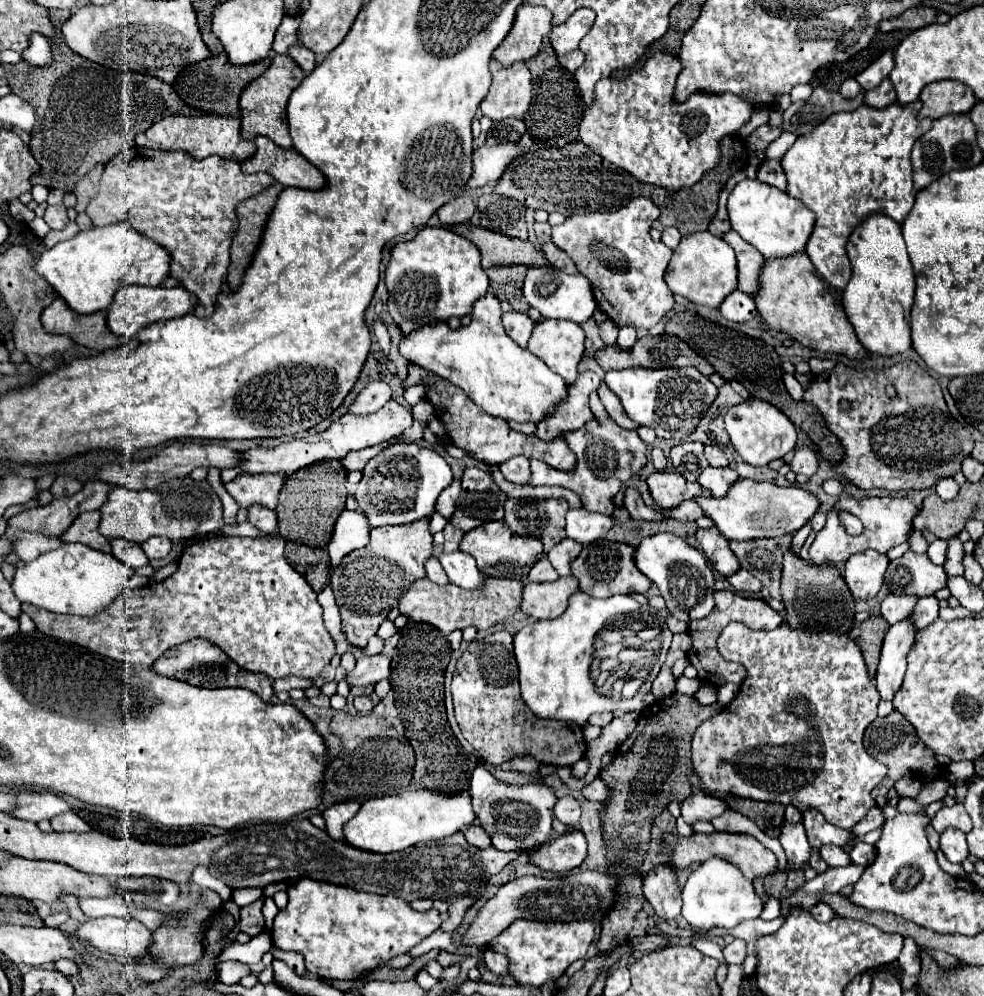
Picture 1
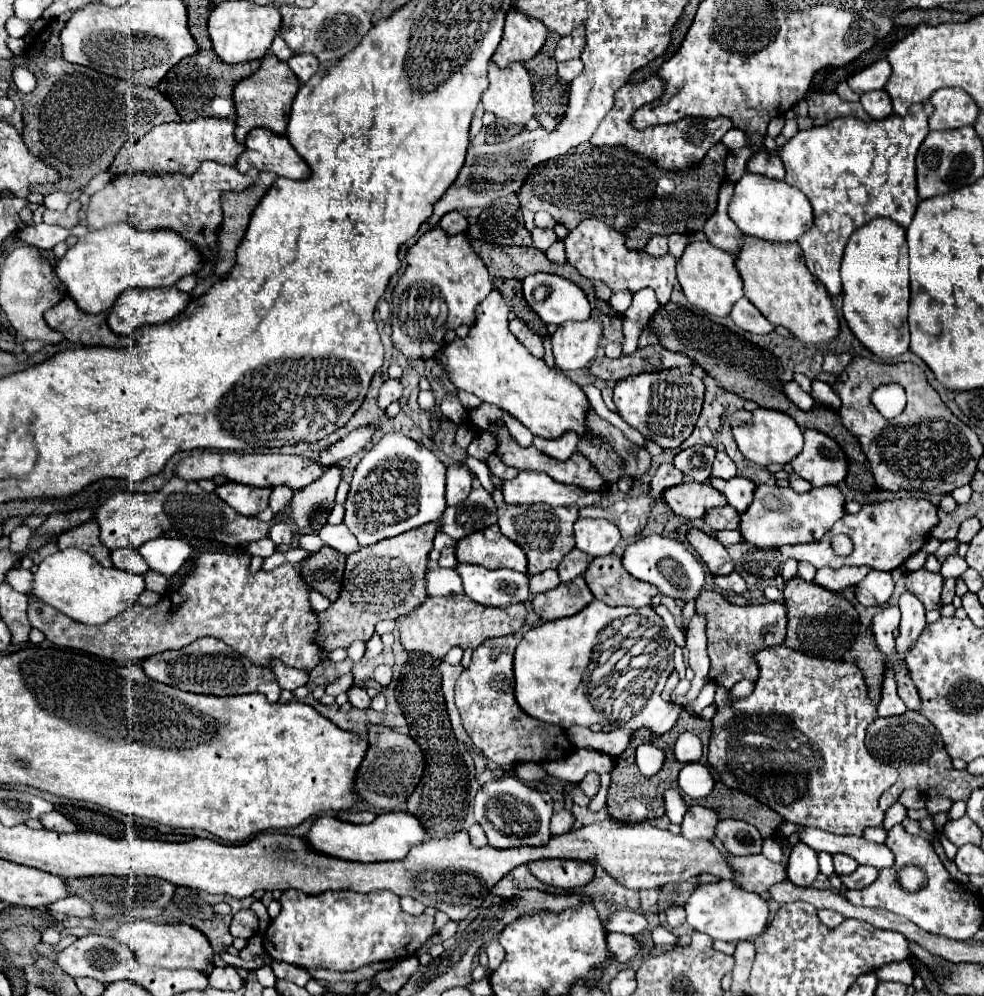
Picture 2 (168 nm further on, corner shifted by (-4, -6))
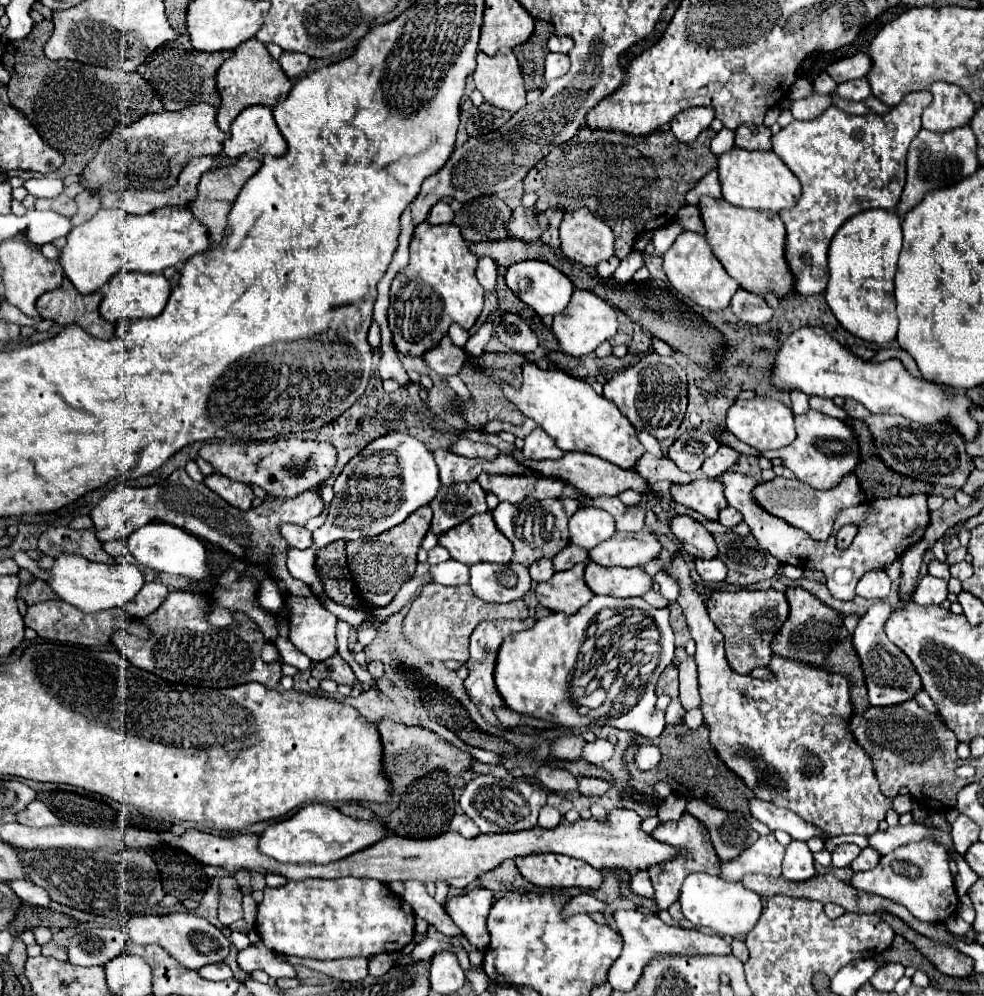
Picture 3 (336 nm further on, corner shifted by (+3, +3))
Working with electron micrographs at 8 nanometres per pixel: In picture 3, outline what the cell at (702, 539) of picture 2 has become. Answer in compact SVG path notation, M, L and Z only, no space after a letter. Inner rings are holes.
M674 516L670 520L670 530L692 558L716 558L718 548L712 534L694 518Z

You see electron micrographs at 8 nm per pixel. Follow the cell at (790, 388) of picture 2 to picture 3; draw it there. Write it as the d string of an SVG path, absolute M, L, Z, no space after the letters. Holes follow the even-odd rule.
M792 392L790 394L790 400L792 400L792 412L794 414L804 414L810 410L808 406L808 396L804 396L802 392Z

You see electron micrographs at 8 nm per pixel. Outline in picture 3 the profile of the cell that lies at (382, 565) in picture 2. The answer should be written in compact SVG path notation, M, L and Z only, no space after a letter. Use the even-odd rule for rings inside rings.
M430 506L418 508L410 514L408 520L404 520L400 526L382 532L380 536L372 540L348 540L346 552L348 552L348 566L354 576L354 582L358 586L358 592L368 604L374 606L388 606L400 586L414 576L416 570L416 554L420 548L420 542L424 540L426 532L430 530L432 510Z

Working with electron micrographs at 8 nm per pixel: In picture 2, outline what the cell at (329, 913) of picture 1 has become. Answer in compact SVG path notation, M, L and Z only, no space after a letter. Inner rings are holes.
M289 889L281 895L281 913L265 933L265 953L275 961L297 967L323 967L331 971L355 971L375 961L391 961L413 955L433 933L435 919L409 915L401 909L399 897L391 891L353 893L327 891L319 895Z

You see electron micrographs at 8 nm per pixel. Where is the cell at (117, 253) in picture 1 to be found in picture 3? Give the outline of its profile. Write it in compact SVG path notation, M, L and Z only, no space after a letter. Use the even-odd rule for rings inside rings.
M100 208L88 222L72 228L66 240L68 242L62 248L60 264L80 294L96 292L120 270L152 274L162 272L168 266L180 266L182 260L188 260L190 256L206 250L212 244L208 240L208 228L204 228L204 224L200 224L200 220L196 220L188 208L160 208L144 216L132 216L118 208Z

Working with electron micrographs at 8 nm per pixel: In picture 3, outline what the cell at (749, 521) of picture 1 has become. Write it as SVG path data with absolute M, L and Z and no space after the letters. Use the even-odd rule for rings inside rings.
M848 474L832 490L814 490L812 486L808 486L800 480L788 480L788 478L774 478L772 482L762 482L754 488L754 496L766 512L808 532L816 540L826 540L830 536L834 520L840 510L862 504L860 494L862 494L862 488L860 488L860 482L856 480L856 474Z

